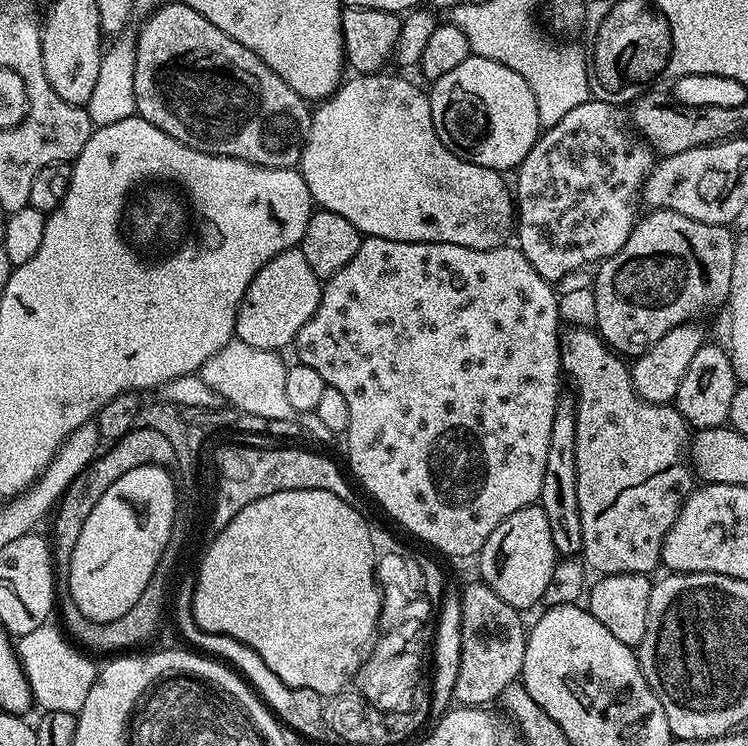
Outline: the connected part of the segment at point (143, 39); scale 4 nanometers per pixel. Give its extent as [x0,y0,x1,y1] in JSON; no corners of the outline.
[134,2,312,168]

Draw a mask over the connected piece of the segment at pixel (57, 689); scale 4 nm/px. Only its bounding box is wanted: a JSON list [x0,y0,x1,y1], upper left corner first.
[14,623,98,714]

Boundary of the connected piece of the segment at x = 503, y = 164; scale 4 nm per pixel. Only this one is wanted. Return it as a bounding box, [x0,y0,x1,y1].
[430,54,542,174]

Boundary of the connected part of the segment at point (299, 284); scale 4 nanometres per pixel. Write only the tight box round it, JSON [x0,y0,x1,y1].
[235,247,322,352]

